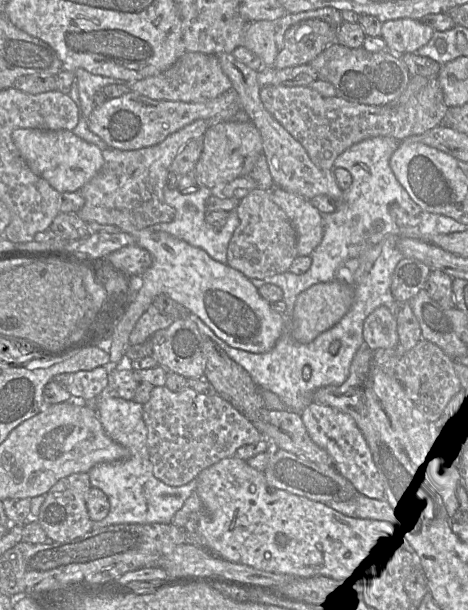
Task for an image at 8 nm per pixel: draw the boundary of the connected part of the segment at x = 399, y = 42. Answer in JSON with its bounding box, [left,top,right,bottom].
[381,18,435,53]

